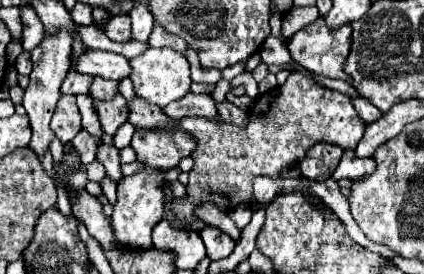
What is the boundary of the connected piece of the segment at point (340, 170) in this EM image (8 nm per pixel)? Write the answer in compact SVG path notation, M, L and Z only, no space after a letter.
M345 150L342 158L333 173L335 181L343 179L343 177L351 177L353 181L361 181L363 177L371 175L377 167L375 159L371 158L357 158L354 156L353 150Z

